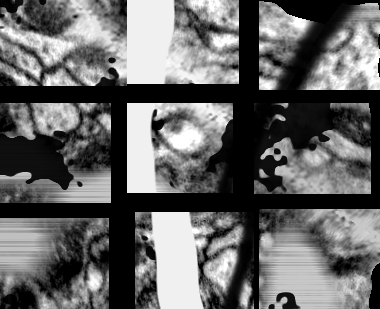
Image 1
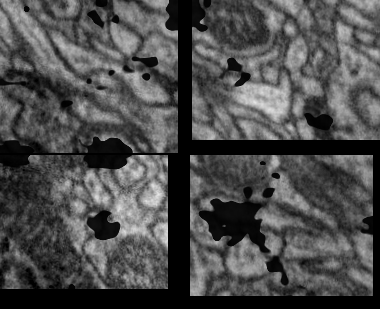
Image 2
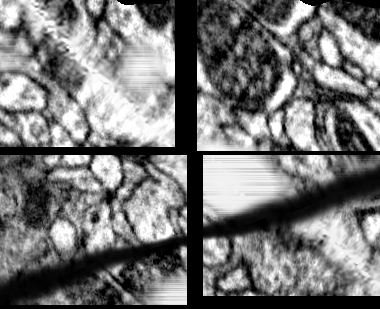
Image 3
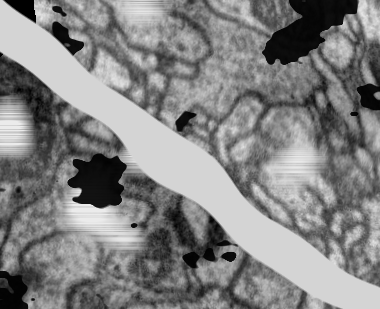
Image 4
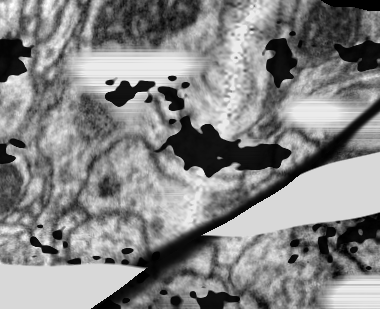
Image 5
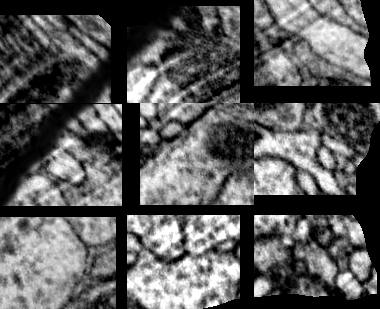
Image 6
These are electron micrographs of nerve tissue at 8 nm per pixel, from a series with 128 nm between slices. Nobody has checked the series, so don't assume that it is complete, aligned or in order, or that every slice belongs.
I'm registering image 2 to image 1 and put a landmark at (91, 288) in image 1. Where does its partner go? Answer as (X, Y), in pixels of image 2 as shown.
(84, 238)

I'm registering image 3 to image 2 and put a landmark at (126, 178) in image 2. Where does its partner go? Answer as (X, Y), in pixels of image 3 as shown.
(148, 220)

